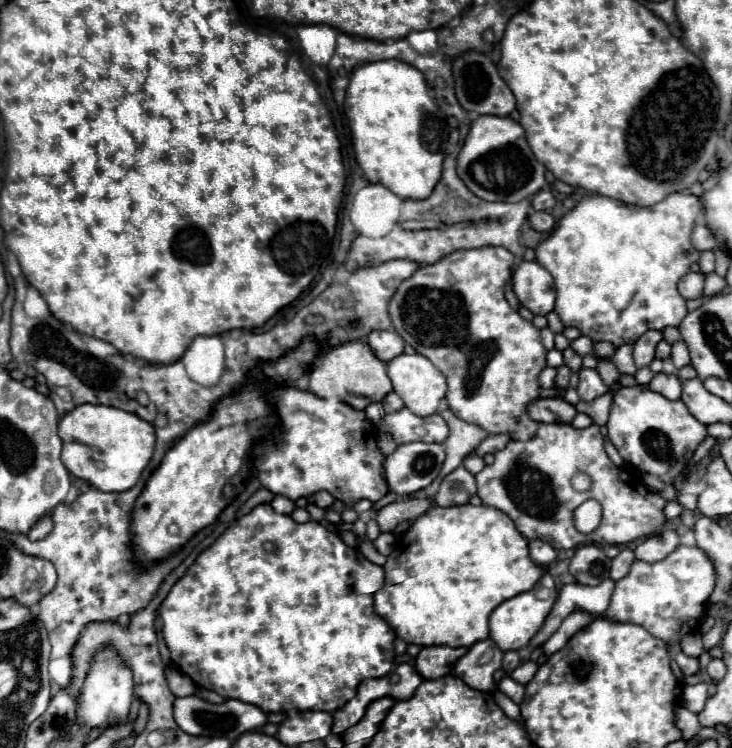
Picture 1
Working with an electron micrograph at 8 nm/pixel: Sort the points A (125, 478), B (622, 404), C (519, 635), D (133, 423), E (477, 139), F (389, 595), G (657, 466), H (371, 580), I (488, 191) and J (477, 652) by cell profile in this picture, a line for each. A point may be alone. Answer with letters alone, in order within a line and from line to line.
A D
B G
C
E I
F
H
J

